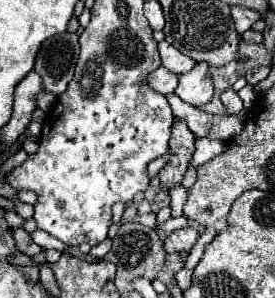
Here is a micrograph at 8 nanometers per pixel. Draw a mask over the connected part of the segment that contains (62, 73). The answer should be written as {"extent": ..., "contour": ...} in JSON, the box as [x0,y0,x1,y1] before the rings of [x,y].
{"extent":[35,33,79,93],"contour":[[[61,33],[47,39],[35,59],[35,73],[43,77],[43,89],[49,93],[63,93],[73,79],[77,55],[79,55],[79,35]]]}

